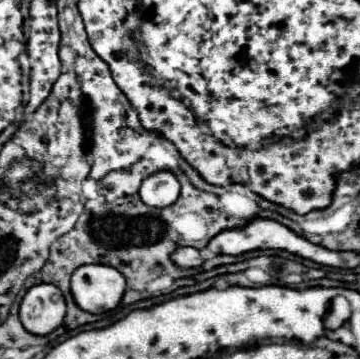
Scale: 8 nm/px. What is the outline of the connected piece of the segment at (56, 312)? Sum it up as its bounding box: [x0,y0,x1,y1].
[20,284,66,336]

